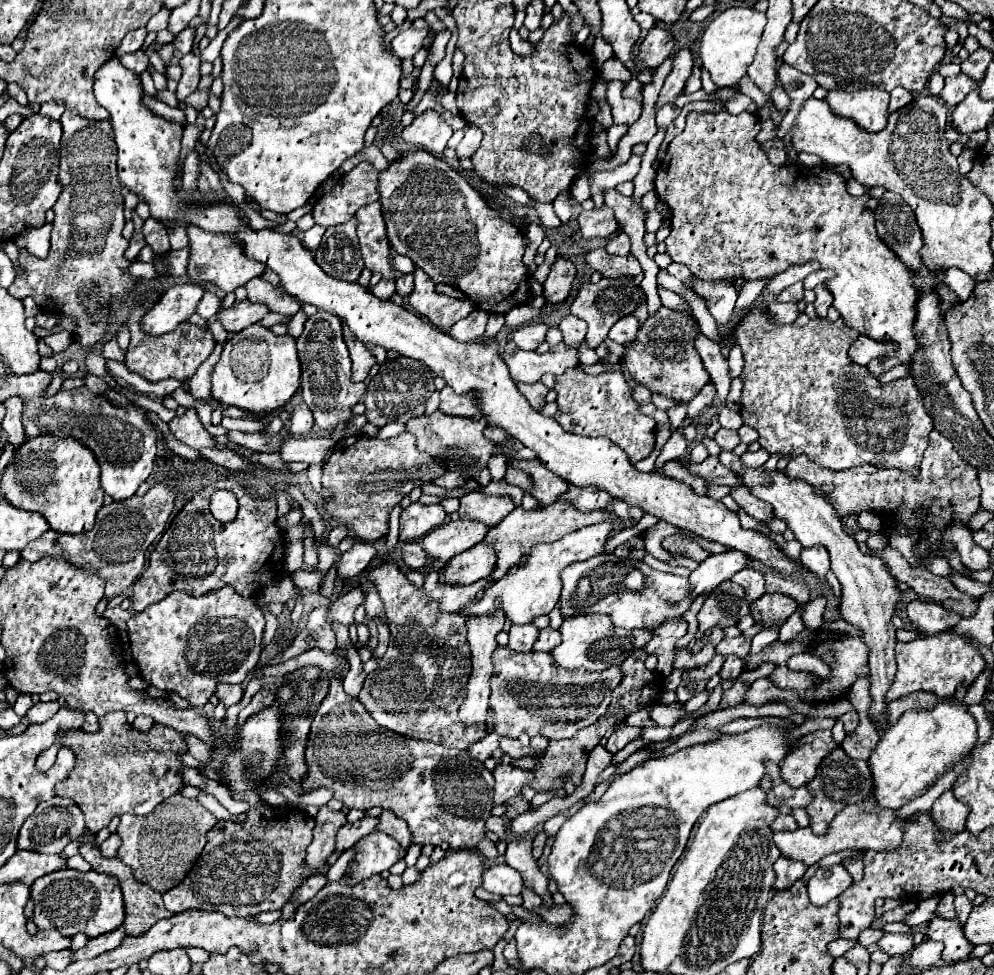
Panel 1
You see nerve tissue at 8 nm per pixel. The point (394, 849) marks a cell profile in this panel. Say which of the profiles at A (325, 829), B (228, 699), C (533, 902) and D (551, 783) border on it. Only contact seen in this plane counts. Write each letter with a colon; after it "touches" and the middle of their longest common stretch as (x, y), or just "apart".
A: apart
B: apart
C: apart
D: apart

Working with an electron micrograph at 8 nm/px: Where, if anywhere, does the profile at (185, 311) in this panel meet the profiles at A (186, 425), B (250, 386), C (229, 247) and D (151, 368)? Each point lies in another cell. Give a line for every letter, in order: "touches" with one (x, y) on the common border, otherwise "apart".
A: apart
B: apart
C: touches (193, 281)
D: touches (161, 334)

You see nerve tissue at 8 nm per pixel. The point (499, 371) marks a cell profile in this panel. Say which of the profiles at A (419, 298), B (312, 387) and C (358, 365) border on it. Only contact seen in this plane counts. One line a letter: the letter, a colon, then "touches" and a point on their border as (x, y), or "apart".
A: touches (428, 320)
B: touches (331, 313)
C: touches (353, 334)

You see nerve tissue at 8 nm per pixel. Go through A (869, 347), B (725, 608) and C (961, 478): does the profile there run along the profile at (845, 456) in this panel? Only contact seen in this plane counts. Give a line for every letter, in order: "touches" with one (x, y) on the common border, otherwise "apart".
A: touches (850, 355)
B: apart
C: touches (869, 463)

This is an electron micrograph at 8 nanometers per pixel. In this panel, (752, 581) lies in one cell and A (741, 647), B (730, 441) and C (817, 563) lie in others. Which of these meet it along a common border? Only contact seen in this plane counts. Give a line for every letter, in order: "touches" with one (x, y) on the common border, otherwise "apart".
A: apart
B: apart
C: apart

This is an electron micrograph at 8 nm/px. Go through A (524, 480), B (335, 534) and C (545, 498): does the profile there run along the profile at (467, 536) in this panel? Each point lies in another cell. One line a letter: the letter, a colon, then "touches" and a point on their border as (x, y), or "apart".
A: apart
B: apart
C: apart

